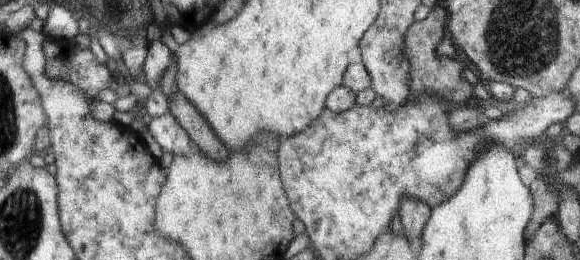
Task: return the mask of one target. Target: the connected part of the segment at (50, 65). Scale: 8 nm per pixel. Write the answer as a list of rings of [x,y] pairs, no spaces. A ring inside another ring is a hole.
[[[45,34],[43,39],[42,51],[45,54],[45,76],[52,79],[61,79],[69,84],[74,84],[77,88],[83,90],[83,94],[93,100],[97,98],[100,91],[109,89],[111,82],[116,75],[114,75],[106,66],[99,64],[95,54],[91,52],[90,48],[80,49],[76,42],[76,36],[71,36],[70,39],[54,38]]]

